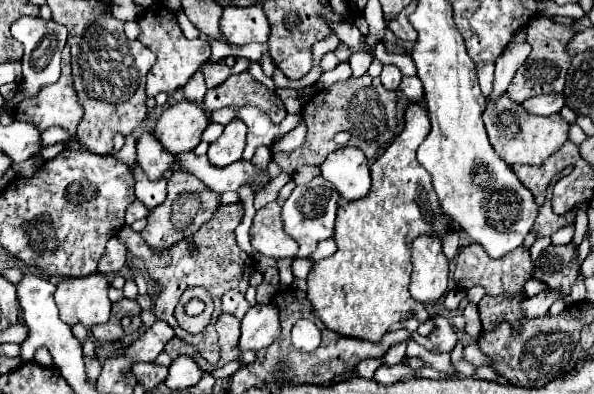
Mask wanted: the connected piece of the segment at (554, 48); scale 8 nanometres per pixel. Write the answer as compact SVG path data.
M533 18L527 26L527 42L531 44L531 54L529 58L523 62L523 66L515 72L515 78L511 80L509 84L509 90L507 90L507 96L513 100L513 102L523 102L531 96L537 96L537 94L557 94L563 90L565 86L565 74L571 66L571 58L567 52L565 52L565 46L567 42L571 40L571 36L577 32L575 28L571 26L565 26L565 24L555 24L551 22L549 18Z

